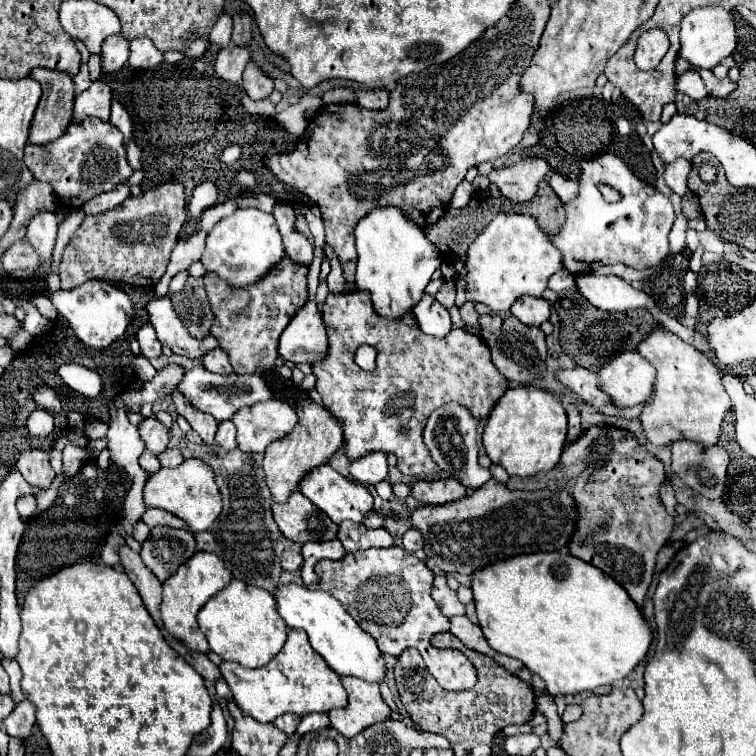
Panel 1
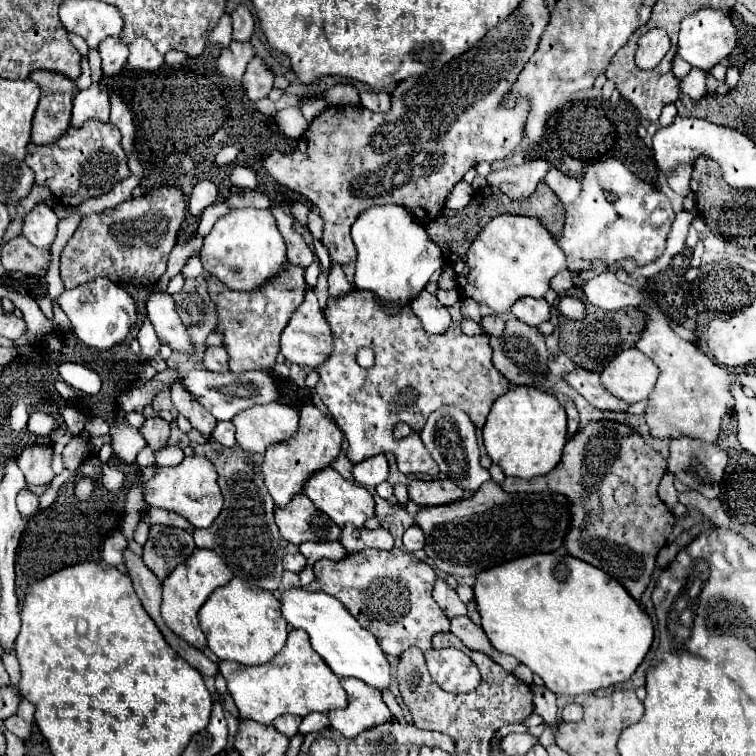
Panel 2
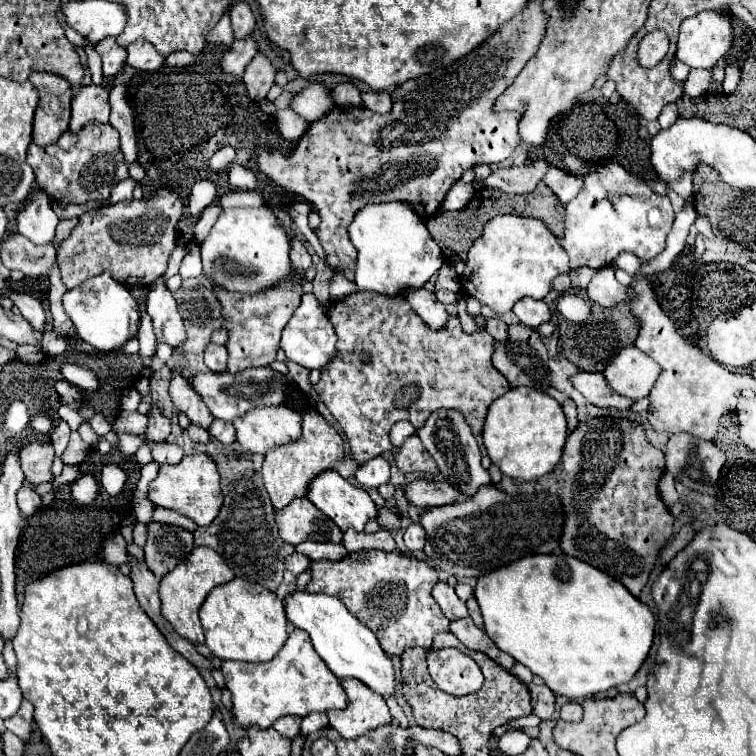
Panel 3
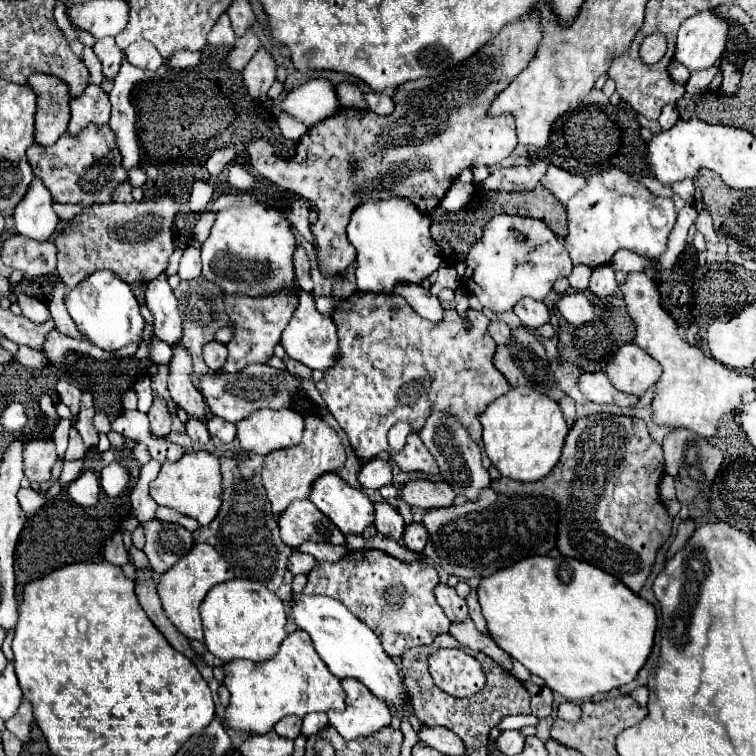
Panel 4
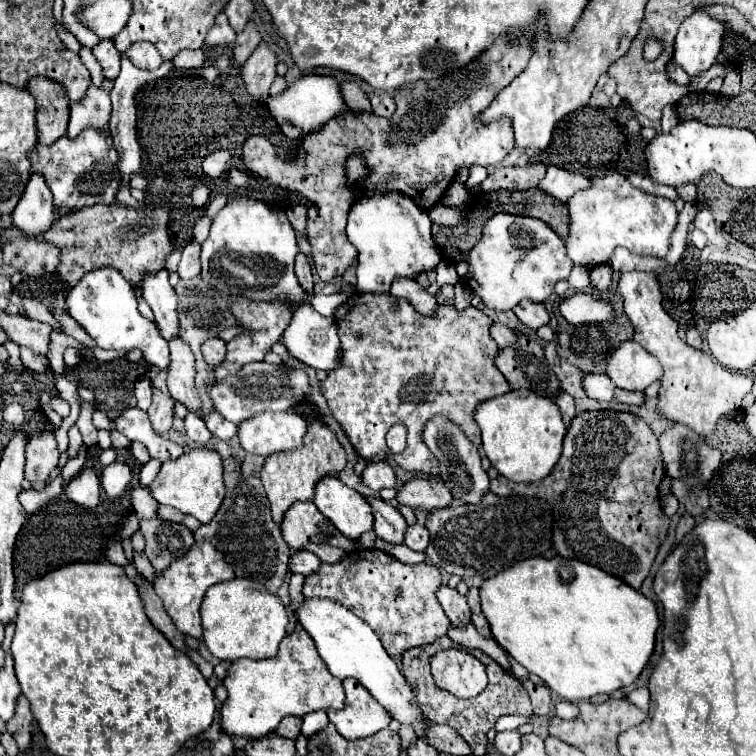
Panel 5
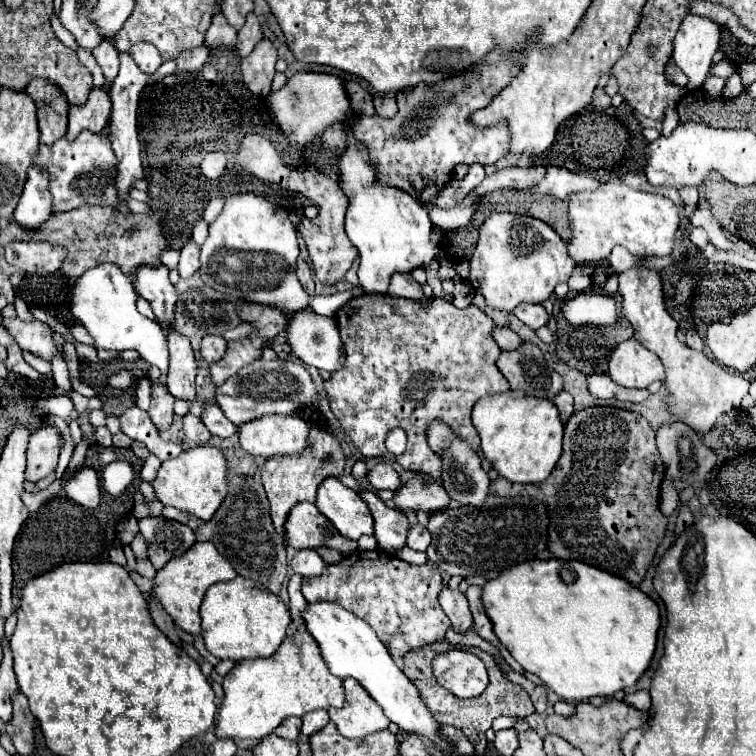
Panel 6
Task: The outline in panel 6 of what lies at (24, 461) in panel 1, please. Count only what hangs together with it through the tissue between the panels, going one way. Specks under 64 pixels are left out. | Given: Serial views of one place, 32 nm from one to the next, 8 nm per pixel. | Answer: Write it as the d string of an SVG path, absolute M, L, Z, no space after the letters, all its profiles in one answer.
M44 418L44 426L38 428L28 442L26 480L38 482L46 478L50 472L54 472L58 464L58 454L60 454L58 430L54 428L50 418Z

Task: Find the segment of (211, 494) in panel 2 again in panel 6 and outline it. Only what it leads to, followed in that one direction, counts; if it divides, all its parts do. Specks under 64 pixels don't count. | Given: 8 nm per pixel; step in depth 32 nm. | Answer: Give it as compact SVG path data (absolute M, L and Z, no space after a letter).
M204 444L204 446L194 446L186 452L182 452L174 460L162 462L152 486L154 486L156 498L162 504L174 506L178 510L184 510L184 512L200 518L202 522L208 522L226 496L226 490L228 490L226 472L228 472L228 468L226 468L222 452L214 446Z

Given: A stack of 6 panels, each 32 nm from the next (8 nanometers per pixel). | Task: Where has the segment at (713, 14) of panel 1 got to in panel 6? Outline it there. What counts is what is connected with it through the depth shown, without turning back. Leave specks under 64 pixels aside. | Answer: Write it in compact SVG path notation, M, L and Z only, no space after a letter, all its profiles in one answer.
M688 14L682 20L680 30L674 38L672 60L688 76L690 90L698 88L704 82L712 66L712 58L720 48L720 34L722 26L706 16Z

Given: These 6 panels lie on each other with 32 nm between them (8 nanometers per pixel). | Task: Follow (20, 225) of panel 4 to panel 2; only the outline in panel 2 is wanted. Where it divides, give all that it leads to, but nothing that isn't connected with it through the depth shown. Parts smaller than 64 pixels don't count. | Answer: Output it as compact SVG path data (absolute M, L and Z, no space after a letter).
M40 204L24 218L22 232L36 248L50 250L56 238L56 224L58 224L58 216L54 214L54 210L50 206Z

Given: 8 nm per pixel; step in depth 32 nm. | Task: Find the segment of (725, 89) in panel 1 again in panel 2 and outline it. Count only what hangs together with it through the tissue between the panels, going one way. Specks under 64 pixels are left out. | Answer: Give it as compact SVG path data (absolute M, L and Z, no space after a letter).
M706 72L706 86L708 86L708 92L710 94L726 94L730 88L726 86L726 82L720 82L716 80L710 72Z

